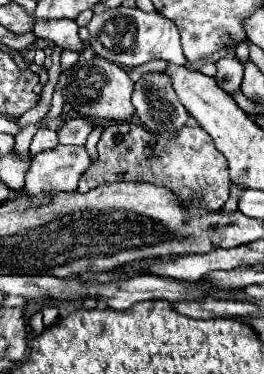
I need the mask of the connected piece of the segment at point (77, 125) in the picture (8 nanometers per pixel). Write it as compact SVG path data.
M69 119L67 125L63 125L57 133L59 133L59 143L61 145L85 145L87 135L93 129L93 121L91 119Z

